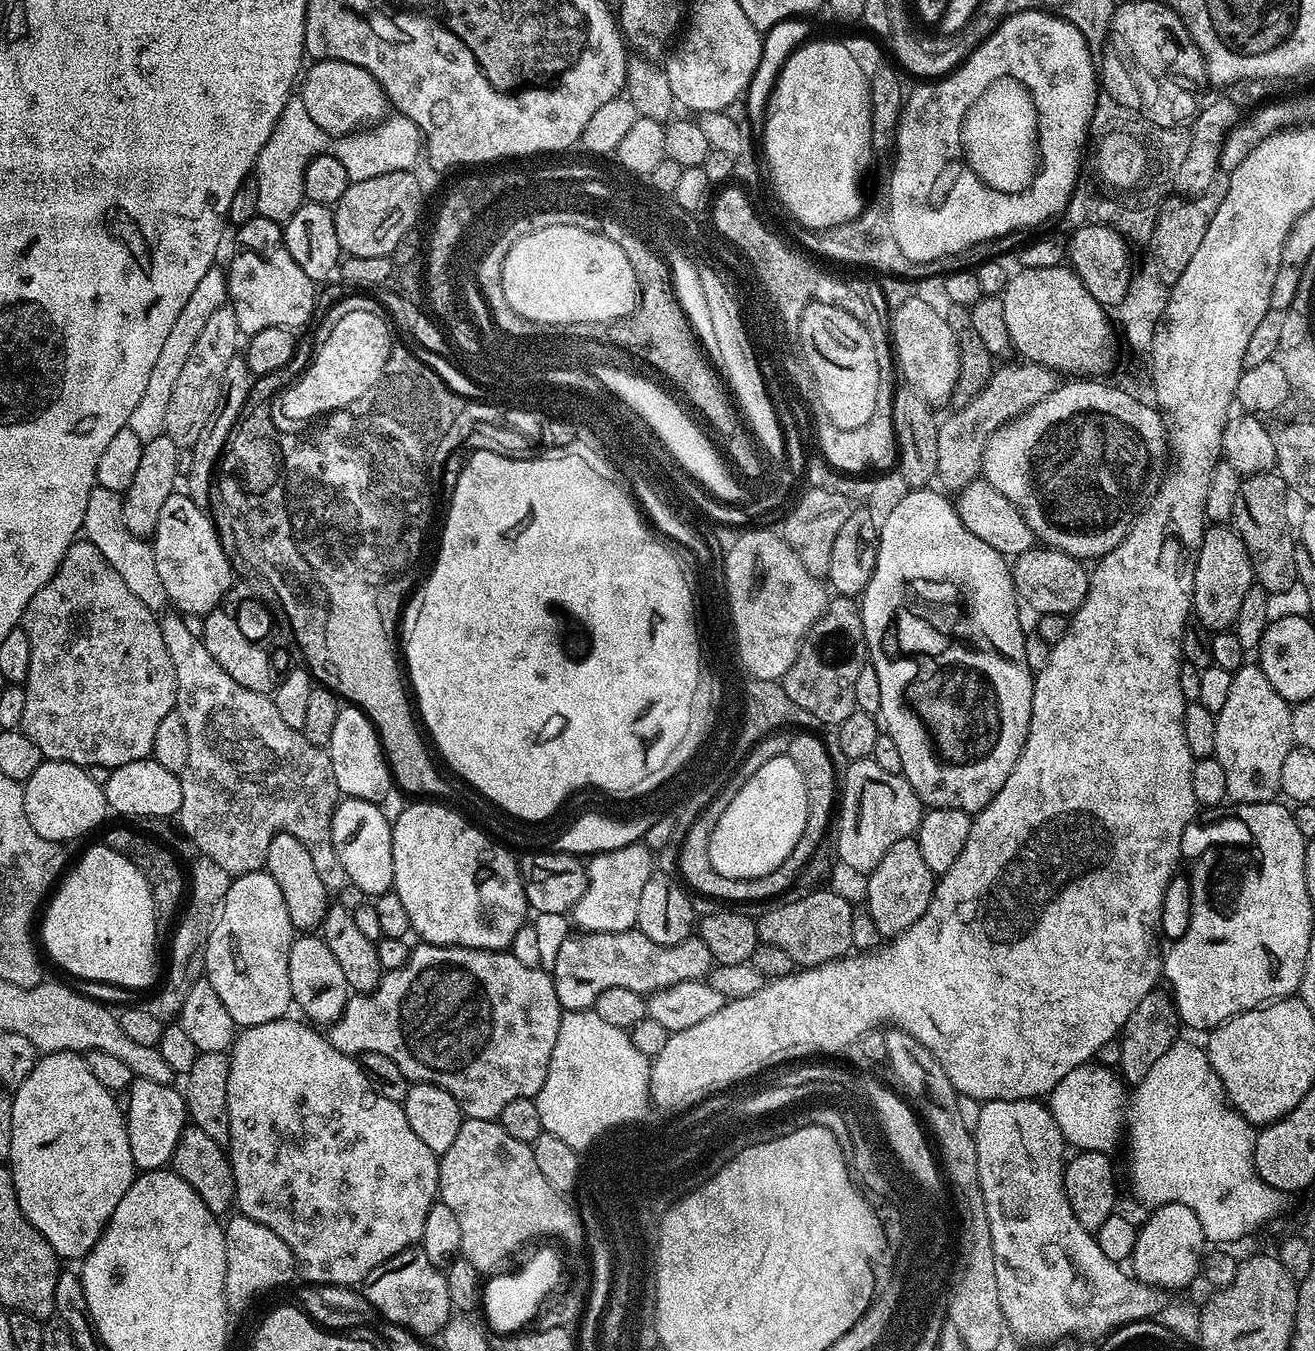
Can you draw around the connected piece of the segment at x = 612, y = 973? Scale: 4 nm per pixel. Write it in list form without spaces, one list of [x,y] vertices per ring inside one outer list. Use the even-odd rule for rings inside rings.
[[[638,930],[618,933],[581,931],[577,935],[566,937],[550,971],[554,994],[558,994],[558,1002],[564,1012],[591,1009],[596,996],[602,994],[602,990],[614,990],[614,986],[651,994],[678,982],[704,980],[714,967],[710,949],[699,934],[687,936],[677,944],[650,942],[650,938]]]

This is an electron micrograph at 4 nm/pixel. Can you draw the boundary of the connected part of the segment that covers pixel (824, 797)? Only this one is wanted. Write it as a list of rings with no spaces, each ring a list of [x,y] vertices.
[[[815,782],[812,786],[811,797],[808,800],[806,830],[802,834],[802,838],[798,838],[798,846],[794,846],[794,850],[790,850],[790,858],[786,858],[786,862],[782,862],[782,866],[778,866],[778,870],[774,870],[762,878],[754,878],[753,880],[726,878],[726,874],[718,874],[718,870],[714,870],[714,866],[710,866],[708,836],[712,833],[712,827],[716,824],[717,815],[717,807],[711,804],[704,811],[698,813],[695,820],[687,825],[689,840],[684,840],[680,844],[680,858],[678,858],[679,879],[683,881],[697,897],[700,895],[709,896],[712,900],[768,900],[764,902],[772,902],[777,898],[783,897],[785,895],[783,892],[786,891],[795,880],[797,883],[797,881],[801,879],[805,869],[811,865],[808,863],[811,862],[812,855],[816,852],[816,847],[823,842],[824,831],[826,831],[827,828],[829,831],[830,821],[834,816],[834,801],[829,797],[828,785]]]

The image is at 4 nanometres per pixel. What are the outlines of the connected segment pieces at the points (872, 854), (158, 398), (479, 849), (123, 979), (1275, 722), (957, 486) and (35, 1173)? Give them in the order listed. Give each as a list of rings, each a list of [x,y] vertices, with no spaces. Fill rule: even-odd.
[[[871,758],[851,761],[847,767],[842,772],[838,819],[834,824],[836,852],[846,867],[867,874],[876,869],[882,858],[886,858],[886,850],[890,850],[894,842],[907,840],[917,831],[922,819],[922,805],[903,775],[886,774],[886,770]]]
[[[213,266],[206,270],[206,275],[198,282],[198,286],[194,286],[194,294],[190,294],[186,306],[182,306],[182,314],[178,314],[178,322],[174,322],[174,330],[170,330],[158,359],[154,361],[142,399],[139,400],[138,406],[134,406],[134,414],[130,414],[127,428],[134,430],[134,434],[138,434],[140,440],[147,442],[165,435],[166,410],[170,407],[170,394],[174,390],[174,382],[178,382],[182,365],[186,363],[190,350],[194,350],[194,342],[198,342],[198,334],[202,334],[202,326],[206,326],[214,310],[225,307],[227,300],[228,278],[225,269]]]
[[[440,802],[412,803],[416,804],[406,805],[392,820],[394,891],[402,898],[406,914],[410,914],[412,932],[420,935],[419,939],[426,944],[495,952],[511,949],[514,934],[518,934],[530,916],[517,857],[512,857],[512,852],[503,843],[497,842],[472,820],[473,825],[463,820],[454,809],[443,808]]]
[[[96,842],[93,848],[88,848],[81,854],[80,861],[73,866],[72,873],[70,872],[71,868],[55,889],[54,895],[47,901],[46,911],[43,913],[45,916],[42,948],[46,956],[48,951],[49,958],[58,967],[65,968],[70,975],[77,976],[80,980],[117,984],[120,988],[150,987],[152,979],[156,976],[158,913],[152,901],[150,886],[138,870],[138,866],[134,866],[134,862],[118,854],[118,850],[110,850],[103,842]]]
[[[1246,662],[1233,673],[1225,705],[1215,713],[1213,752],[1224,770],[1226,796],[1231,803],[1262,804],[1277,797],[1282,763],[1294,746],[1291,709],[1288,701],[1273,690],[1257,663]]]
[[[1019,362],[1020,364],[1008,364],[1005,368],[997,367],[993,371],[990,382],[970,402],[970,406],[955,409],[948,421],[941,423],[938,427],[938,466],[936,467],[935,479],[940,480],[939,487],[947,490],[949,493],[958,494],[969,484],[975,483],[981,475],[984,466],[984,451],[990,439],[1003,424],[1010,423],[1011,420],[1017,420],[1026,410],[1033,408],[1038,402],[1042,402],[1058,386],[1057,373],[1051,368],[1043,368],[1040,364],[1029,364]]]
[[[49,1052],[41,1055],[36,1061],[34,1070],[18,1085],[12,1096],[12,1155],[10,1167],[14,1178],[14,1187],[16,1187],[18,1206],[26,1219],[36,1227],[38,1234],[42,1234],[42,1238],[46,1238],[46,1242],[50,1242],[50,1246],[56,1251],[57,1257],[63,1258],[65,1261],[67,1261],[66,1259],[76,1260],[75,1262],[83,1261],[104,1232],[110,1214],[114,1214],[118,1202],[122,1202],[122,1196],[126,1194],[126,1190],[130,1190],[133,1180],[138,1175],[134,1154],[130,1154],[130,1138],[128,1137],[126,1116],[125,1113],[118,1110],[115,1100],[115,1095],[108,1092],[106,1086],[102,1086],[102,1082],[96,1081],[94,1074],[90,1074],[87,1059],[74,1052]]]

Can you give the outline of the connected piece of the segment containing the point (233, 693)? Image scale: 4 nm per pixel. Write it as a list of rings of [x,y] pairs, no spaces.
[[[168,610],[159,621],[162,642],[166,642],[166,654],[170,654],[176,675],[174,711],[182,718],[182,726],[186,726],[188,753],[184,771],[179,773],[182,806],[178,821],[181,830],[192,839],[200,856],[218,862],[232,878],[261,871],[272,839],[279,832],[294,834],[294,838],[310,850],[310,858],[314,858],[314,867],[322,877],[322,886],[326,886],[330,894],[337,894],[349,882],[346,869],[338,862],[338,854],[334,854],[330,834],[332,815],[342,797],[338,782],[334,782],[334,766],[330,766],[327,751],[311,744],[301,729],[286,726],[271,695],[238,686],[238,682],[214,662],[203,640],[190,631],[187,621],[179,613]]]

